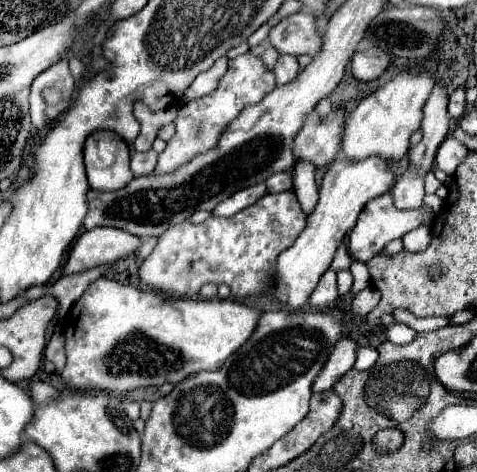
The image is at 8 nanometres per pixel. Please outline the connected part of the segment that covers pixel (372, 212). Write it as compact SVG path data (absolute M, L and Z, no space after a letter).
M385 193L385 195L379 195L375 199L371 199L359 219L357 219L357 225L351 229L349 233L349 251L353 255L353 259L365 263L367 259L375 257L389 241L413 231L415 227L419 227L423 223L423 211L395 211L395 205L391 203L391 195Z

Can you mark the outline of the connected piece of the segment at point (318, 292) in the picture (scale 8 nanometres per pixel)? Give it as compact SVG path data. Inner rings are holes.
M327 269L321 275L321 279L319 279L319 283L317 283L317 287L311 295L311 309L329 307L337 297L339 297L339 293L337 293L337 273Z

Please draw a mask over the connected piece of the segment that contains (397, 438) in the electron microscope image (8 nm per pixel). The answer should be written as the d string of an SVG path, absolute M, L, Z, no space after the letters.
M385 429L375 435L375 445L379 451L395 451L403 443L403 433L397 429Z

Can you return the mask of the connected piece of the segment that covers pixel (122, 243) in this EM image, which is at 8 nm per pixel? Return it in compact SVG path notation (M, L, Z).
M95 227L85 231L73 245L65 273L81 273L99 265L115 263L121 257L135 253L143 239L115 227Z

